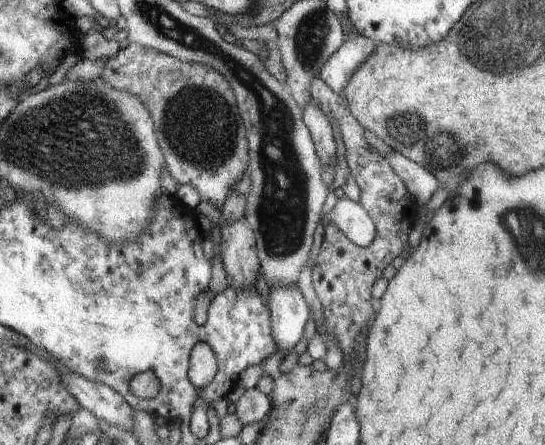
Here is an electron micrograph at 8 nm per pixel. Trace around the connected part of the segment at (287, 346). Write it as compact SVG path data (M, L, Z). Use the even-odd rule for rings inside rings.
M269 285L269 305L273 311L273 329L279 343L277 357L295 353L295 345L301 341L305 325L313 313L305 293L299 285L283 287Z

